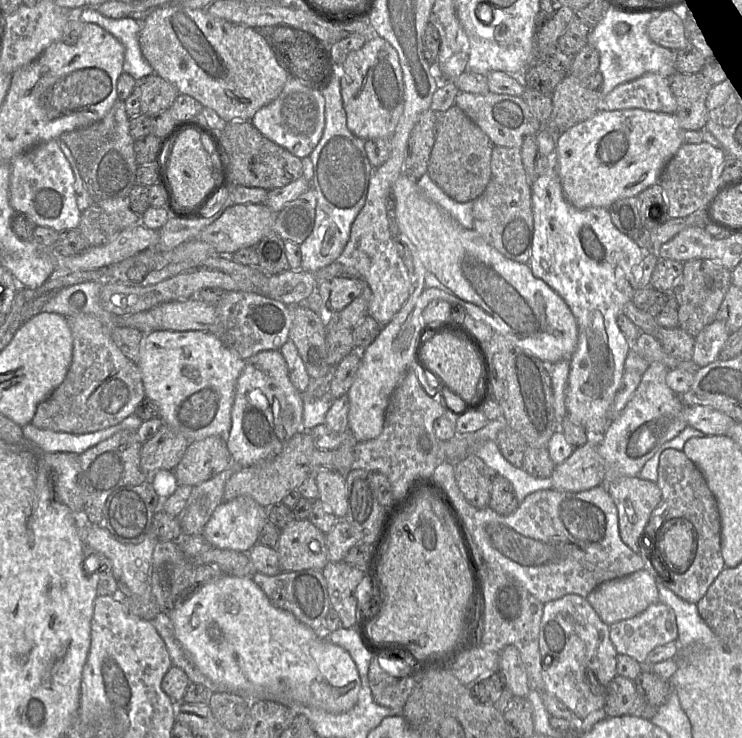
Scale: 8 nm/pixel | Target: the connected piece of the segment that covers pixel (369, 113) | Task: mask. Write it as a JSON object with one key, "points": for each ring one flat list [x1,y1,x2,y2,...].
{"points":[[382,37,366,40,364,45,347,55,339,67,339,78,343,108,347,127,351,133,362,140,390,138,403,114,404,83,399,57,396,50]]}

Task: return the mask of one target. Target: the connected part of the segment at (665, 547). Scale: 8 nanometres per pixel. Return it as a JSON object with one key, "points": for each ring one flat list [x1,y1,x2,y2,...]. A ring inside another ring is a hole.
{"points":[[675,524,659,530,655,546,667,566,676,568,672,571,683,573,693,561,697,542,693,537,693,529,684,524]]}

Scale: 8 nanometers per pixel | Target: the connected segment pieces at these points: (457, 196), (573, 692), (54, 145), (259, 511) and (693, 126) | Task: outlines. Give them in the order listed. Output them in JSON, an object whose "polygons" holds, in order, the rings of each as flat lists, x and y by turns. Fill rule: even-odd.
{"polygons":[[[457,106,436,113,436,137,427,173,432,181,452,200,473,201,485,190,491,175,490,160,494,146,488,136]],[[575,594,544,604,539,632,539,651,543,663,543,692,560,699,573,713,574,722,603,710,605,687,617,674,616,649,604,623,587,599]],[[58,140,40,143,12,159,9,201,16,212,25,214,37,226,62,232,77,229,82,212,76,202,74,174]],[[248,496,219,504,202,530,214,548,248,552,267,521,267,509]],[[674,73,669,85,677,102,676,117,684,131,702,130,706,124,706,98,710,86,700,74]]]}

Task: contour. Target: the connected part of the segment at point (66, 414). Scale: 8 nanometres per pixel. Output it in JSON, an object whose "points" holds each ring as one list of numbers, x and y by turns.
{"points":[[79,313,66,317,73,338,73,355,63,382,41,402,30,422,36,428,86,434,114,426,134,414,145,398,142,374,113,342,110,327]]}

